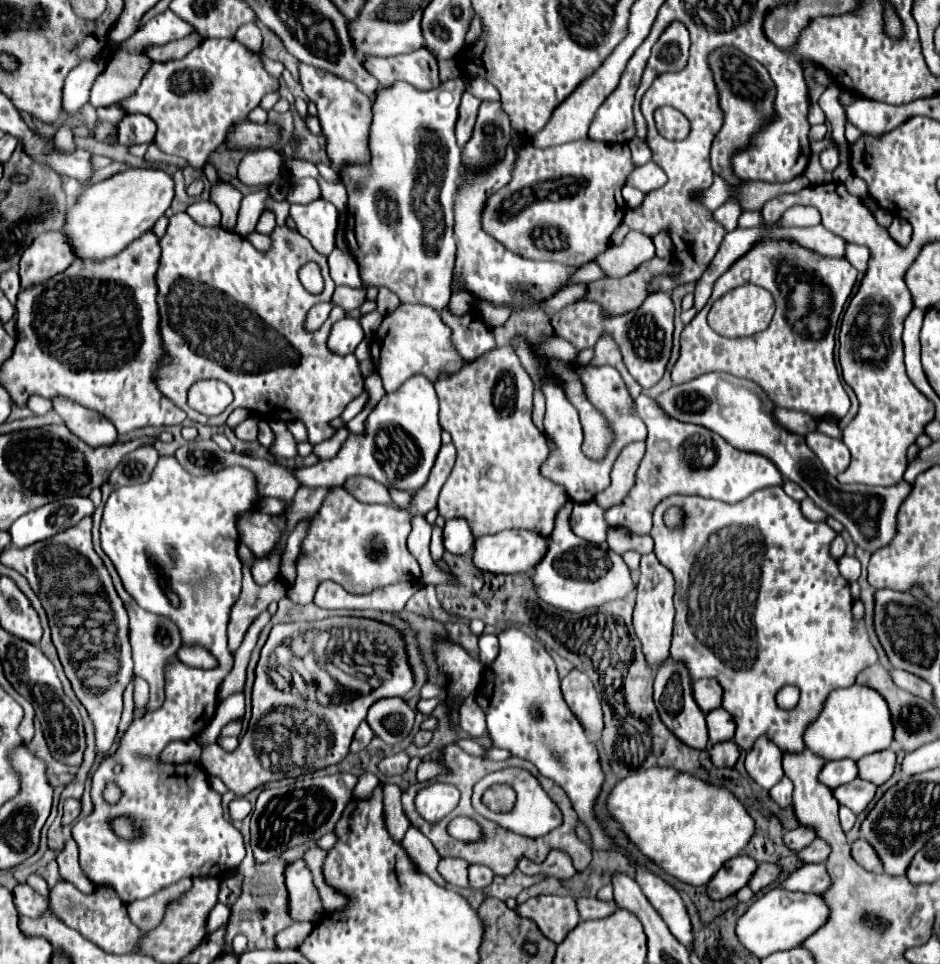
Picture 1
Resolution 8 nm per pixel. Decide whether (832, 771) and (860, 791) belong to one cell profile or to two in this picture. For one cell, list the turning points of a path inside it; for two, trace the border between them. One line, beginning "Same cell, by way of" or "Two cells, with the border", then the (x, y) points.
Two cells, with the border (832, 791), (835, 788), (841, 787), (843, 784), (853, 782), (853, 780), (856, 780), (858, 777)

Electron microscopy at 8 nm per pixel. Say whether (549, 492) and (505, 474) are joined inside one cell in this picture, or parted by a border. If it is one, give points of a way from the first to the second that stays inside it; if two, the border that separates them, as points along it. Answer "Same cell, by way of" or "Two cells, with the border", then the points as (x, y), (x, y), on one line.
Same cell, by way of (527, 481)

